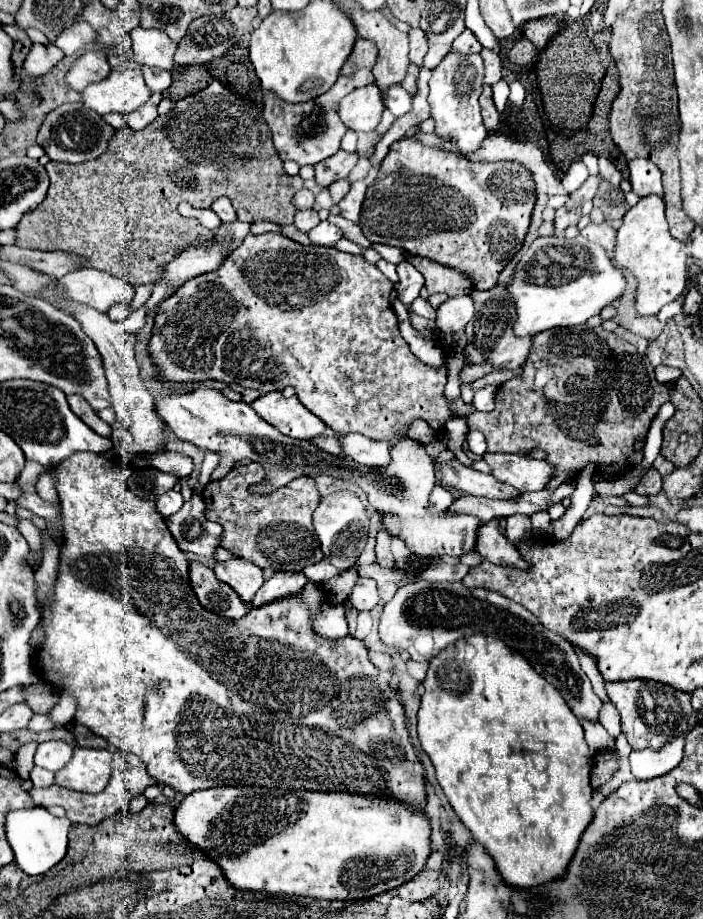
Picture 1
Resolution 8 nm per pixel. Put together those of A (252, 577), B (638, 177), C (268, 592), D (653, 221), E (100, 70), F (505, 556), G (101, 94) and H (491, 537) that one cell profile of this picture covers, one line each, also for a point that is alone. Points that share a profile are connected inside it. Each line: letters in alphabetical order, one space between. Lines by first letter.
A
B
C
D
E
F H
G

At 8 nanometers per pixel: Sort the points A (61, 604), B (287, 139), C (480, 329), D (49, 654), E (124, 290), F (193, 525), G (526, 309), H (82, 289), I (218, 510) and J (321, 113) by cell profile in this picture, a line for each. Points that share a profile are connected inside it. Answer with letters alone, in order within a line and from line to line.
A D
B J
C
E H
F
G
I

